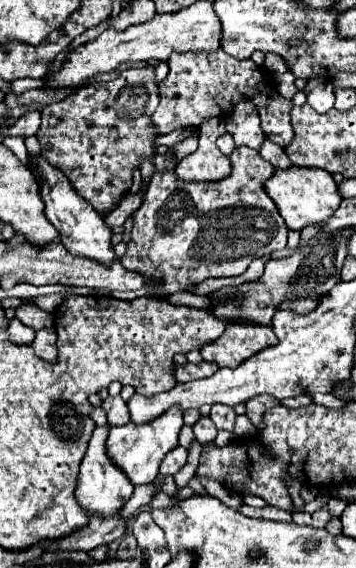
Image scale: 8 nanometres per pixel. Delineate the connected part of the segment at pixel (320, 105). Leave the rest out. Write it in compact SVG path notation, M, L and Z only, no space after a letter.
M322 77L308 81L304 87L304 93L308 95L308 103L318 111L318 113L328 113L334 105L334 85L330 79L322 81Z

